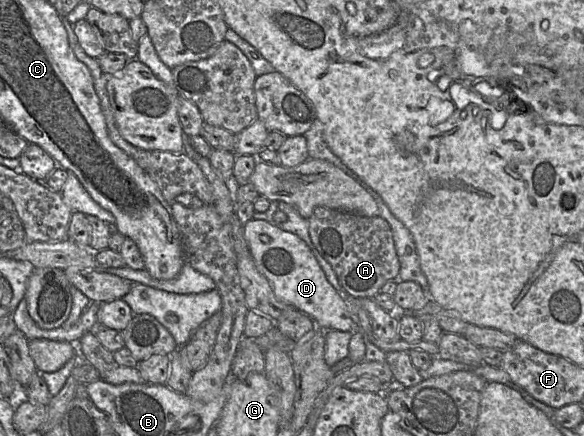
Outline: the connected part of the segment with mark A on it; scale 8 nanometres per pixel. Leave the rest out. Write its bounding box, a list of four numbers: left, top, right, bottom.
[308,207,400,298]

